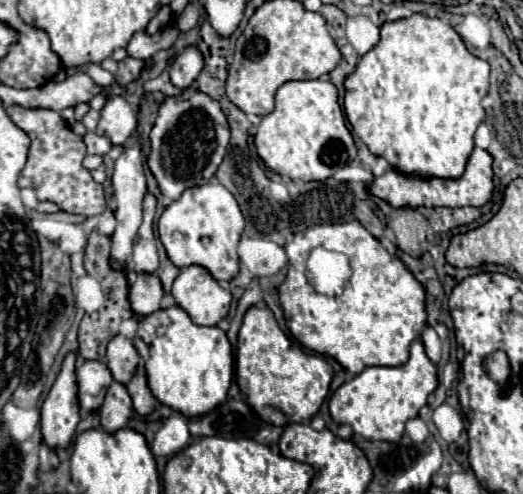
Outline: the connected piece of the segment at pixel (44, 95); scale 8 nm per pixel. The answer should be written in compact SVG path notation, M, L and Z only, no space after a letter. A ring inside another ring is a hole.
M75 72L73 76L67 76L63 82L45 84L43 88L39 88L39 102L41 102L39 106L61 112L69 106L89 102L93 96L101 92L103 92L103 86L95 84L85 72ZM51 90L53 90L53 96L51 96Z

